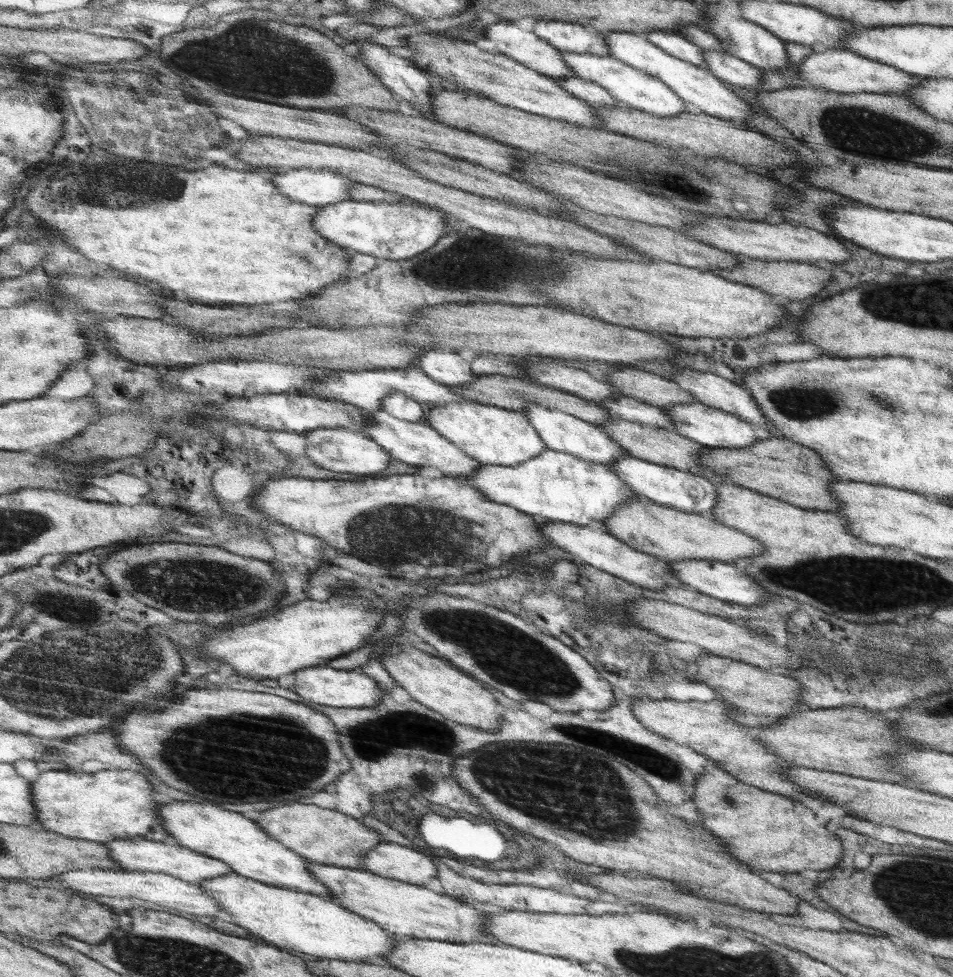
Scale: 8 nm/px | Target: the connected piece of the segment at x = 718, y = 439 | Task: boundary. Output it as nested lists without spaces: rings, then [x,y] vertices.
[[[700,402],[664,407],[664,410],[667,411],[669,418],[674,422],[671,428],[675,433],[691,438],[707,447],[744,449],[747,448],[746,446],[752,446],[759,441],[754,428],[746,420],[739,418],[738,415],[729,414],[727,411],[705,406]]]

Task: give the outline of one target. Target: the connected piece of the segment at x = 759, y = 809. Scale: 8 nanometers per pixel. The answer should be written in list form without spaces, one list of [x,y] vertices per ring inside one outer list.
[[[714,764],[705,766],[704,772],[702,774],[696,775],[696,782],[694,782],[694,792],[690,801],[694,801],[696,803],[696,807],[698,807],[698,812],[700,812],[700,818],[696,820],[698,825],[702,825],[704,828],[712,831],[716,835],[716,837],[722,837],[724,841],[727,842],[728,853],[732,853],[734,857],[746,863],[747,866],[752,867],[754,870],[765,870],[767,872],[779,872],[783,874],[792,874],[798,873],[804,870],[814,870],[814,871],[828,871],[833,868],[839,866],[839,863],[843,860],[843,841],[834,832],[828,832],[824,826],[820,826],[818,822],[816,822],[816,814],[810,810],[810,808],[806,808],[806,806],[802,806],[800,802],[794,802],[794,800],[788,800],[787,795],[773,793],[772,791],[762,790],[760,787],[752,786],[749,783],[740,782],[739,779],[735,777],[735,775],[728,773],[722,769],[722,767]]]

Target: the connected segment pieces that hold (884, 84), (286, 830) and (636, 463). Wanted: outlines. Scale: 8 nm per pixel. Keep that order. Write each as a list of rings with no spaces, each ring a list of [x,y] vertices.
[[[827,49],[813,53],[802,61],[799,67],[800,79],[795,85],[822,87],[836,92],[888,92],[899,93],[914,90],[922,84],[924,77],[915,75],[892,65],[864,57],[852,50]]]
[[[309,802],[266,810],[260,820],[254,821],[258,822],[272,838],[320,865],[363,869],[364,858],[372,849],[384,842],[384,838],[380,836],[378,830],[362,824],[361,820],[352,817],[352,815],[325,809]]]
[[[632,456],[624,457],[620,461],[608,465],[608,467],[612,471],[616,471],[618,477],[626,481],[638,493],[638,496],[646,497],[648,500],[664,506],[671,506],[689,513],[704,514],[706,510],[712,510],[718,502],[716,484],[706,477],[698,476],[698,474],[686,470],[653,464]]]

